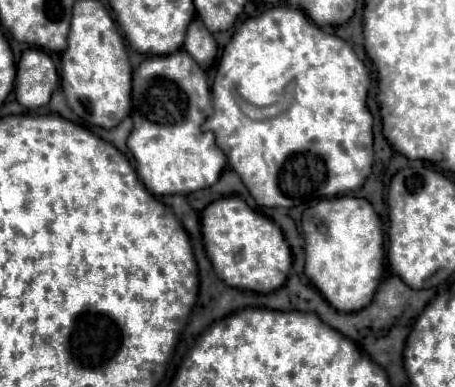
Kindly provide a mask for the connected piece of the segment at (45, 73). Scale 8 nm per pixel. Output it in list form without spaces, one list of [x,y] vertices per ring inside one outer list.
[[[24,50],[16,66],[16,100],[26,108],[40,108],[48,104],[56,84],[58,74],[52,58],[44,50]]]

